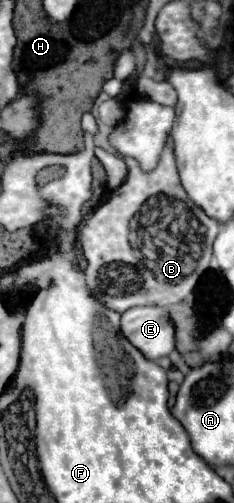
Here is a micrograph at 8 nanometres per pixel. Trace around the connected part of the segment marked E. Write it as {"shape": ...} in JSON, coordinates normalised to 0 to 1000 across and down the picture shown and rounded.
{"shape":[[[581,608],[521,624],[521,664],[632,712],[675,716],[752,692],[752,648],[709,612]]]}

